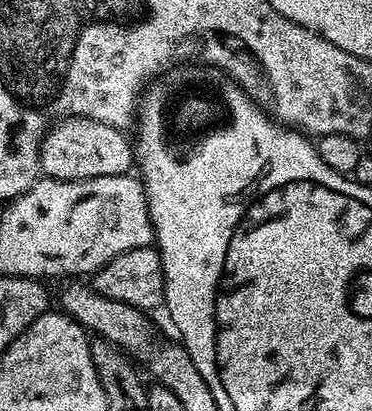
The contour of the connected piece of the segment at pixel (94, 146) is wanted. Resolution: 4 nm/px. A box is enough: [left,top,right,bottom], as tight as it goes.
[40,116,134,180]

